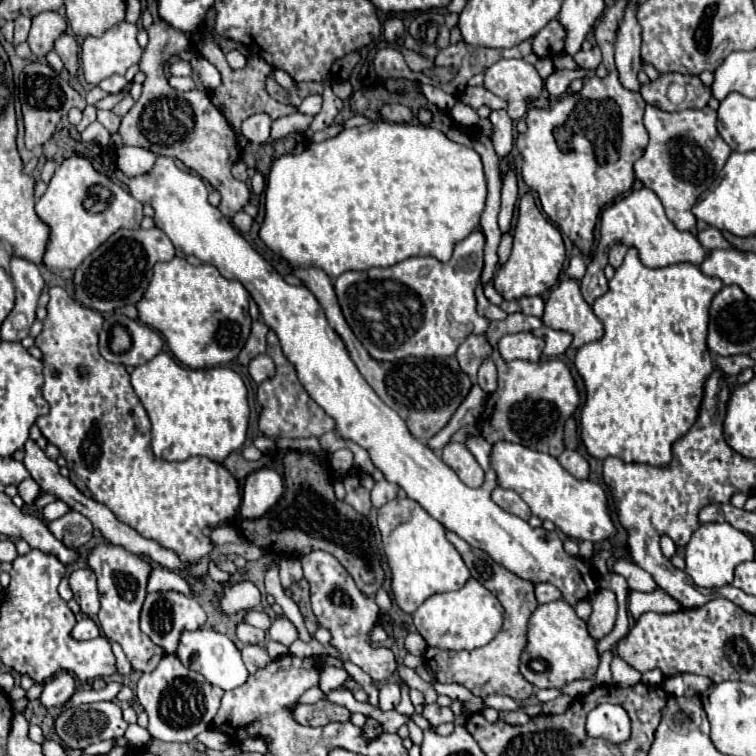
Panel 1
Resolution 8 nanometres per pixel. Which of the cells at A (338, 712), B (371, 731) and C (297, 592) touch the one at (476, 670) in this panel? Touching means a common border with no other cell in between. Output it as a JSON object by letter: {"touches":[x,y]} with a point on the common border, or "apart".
{"A":"apart","B":"apart","C":"apart"}

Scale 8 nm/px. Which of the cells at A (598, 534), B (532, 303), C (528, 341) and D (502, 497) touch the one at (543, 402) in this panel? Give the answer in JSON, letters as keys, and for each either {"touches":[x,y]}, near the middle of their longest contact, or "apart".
{"A":{"touches":[526,446]},"B":{"touches":[530,314]},"C":{"touches":[514,359]},"D":"apart"}

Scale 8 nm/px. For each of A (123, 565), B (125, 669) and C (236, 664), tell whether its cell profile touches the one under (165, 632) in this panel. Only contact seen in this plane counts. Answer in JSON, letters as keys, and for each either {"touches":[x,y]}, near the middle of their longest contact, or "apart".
{"A":{"touches":[144,632]},"B":"apart","C":{"touches":[182,634]}}

